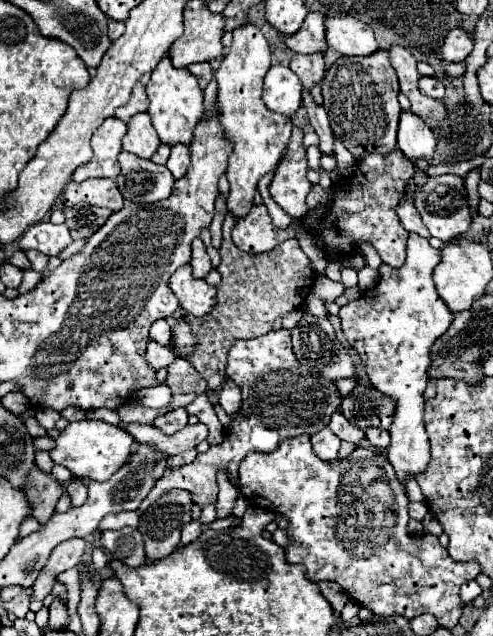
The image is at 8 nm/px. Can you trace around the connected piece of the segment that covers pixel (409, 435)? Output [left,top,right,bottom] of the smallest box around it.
[339,234,453,484]

